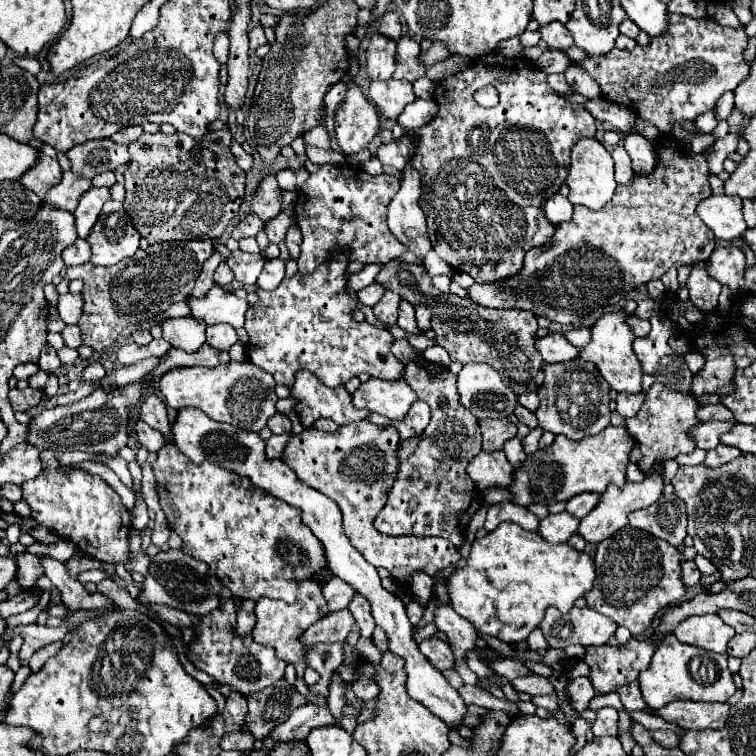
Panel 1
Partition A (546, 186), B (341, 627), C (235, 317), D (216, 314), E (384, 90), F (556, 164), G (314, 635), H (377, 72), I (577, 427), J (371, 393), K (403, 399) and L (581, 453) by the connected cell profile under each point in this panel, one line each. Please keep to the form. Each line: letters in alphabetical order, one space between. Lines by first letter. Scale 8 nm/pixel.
A F
B G
C D
E
H
I
J K
L

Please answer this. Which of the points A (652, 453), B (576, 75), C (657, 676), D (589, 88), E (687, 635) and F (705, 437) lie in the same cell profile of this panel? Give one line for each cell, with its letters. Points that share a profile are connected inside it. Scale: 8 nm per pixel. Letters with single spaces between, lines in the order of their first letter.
A
B D
C
E
F

